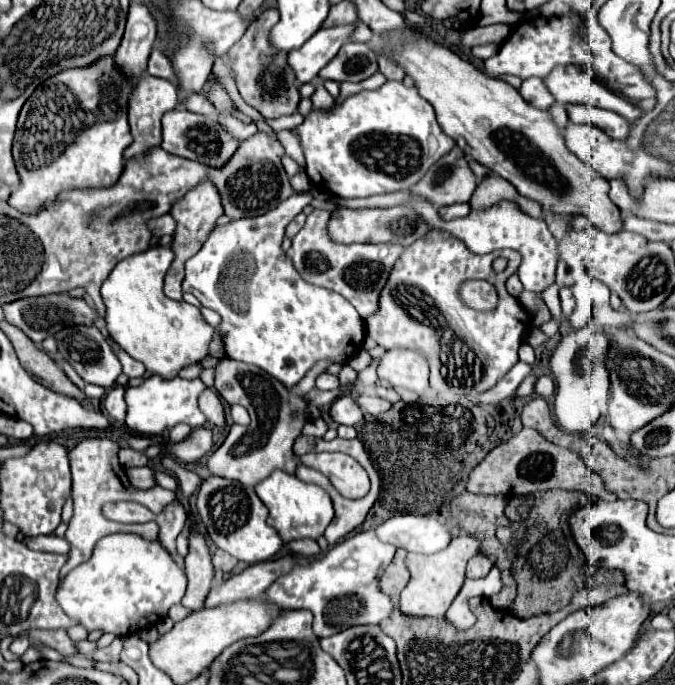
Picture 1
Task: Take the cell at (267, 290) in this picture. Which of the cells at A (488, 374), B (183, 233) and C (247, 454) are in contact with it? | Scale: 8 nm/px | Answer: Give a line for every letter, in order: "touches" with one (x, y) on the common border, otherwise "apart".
A: touches (364, 328)
B: touches (193, 255)
C: touches (273, 376)

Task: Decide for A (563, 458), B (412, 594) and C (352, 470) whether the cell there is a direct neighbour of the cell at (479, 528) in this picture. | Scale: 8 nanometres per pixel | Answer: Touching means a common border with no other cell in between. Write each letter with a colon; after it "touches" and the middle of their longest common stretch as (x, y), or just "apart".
A: touches (486, 494)
B: touches (477, 539)
C: apart

